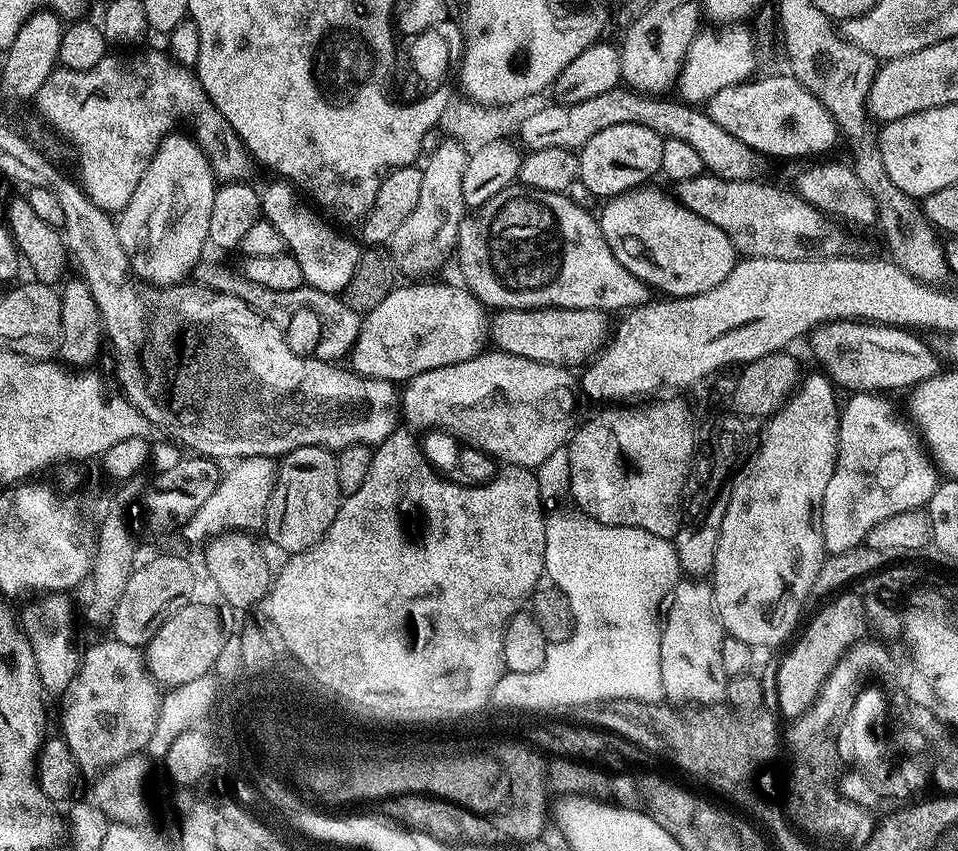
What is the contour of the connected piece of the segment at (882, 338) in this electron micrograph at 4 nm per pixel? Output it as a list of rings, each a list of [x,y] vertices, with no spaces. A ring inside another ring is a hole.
[[[831,320],[829,324],[822,324],[819,328],[815,329],[811,333],[810,341],[812,340],[812,352],[816,355],[816,360],[821,369],[826,373],[829,380],[832,381],[833,385],[837,389],[843,390],[843,388],[849,388],[849,393],[855,394],[857,392],[875,392],[877,394],[888,394],[891,393],[891,388],[905,388],[905,390],[911,390],[916,385],[926,382],[932,376],[937,375],[941,371],[942,361],[935,352],[932,351],[932,345],[927,339],[919,340],[915,331],[907,328],[897,328],[895,326],[889,326],[887,324],[873,324],[871,322],[865,322],[863,320]]]

